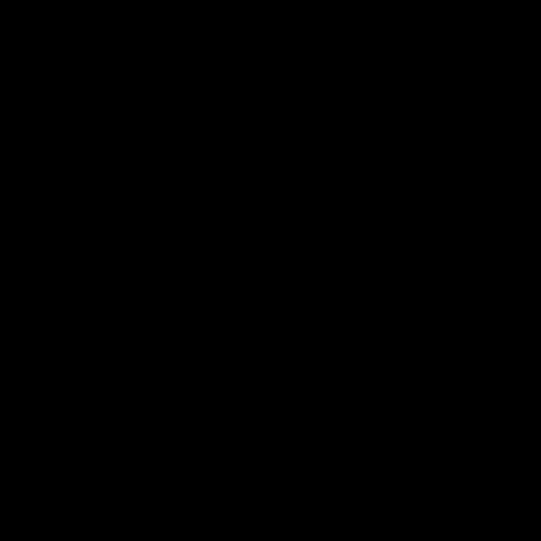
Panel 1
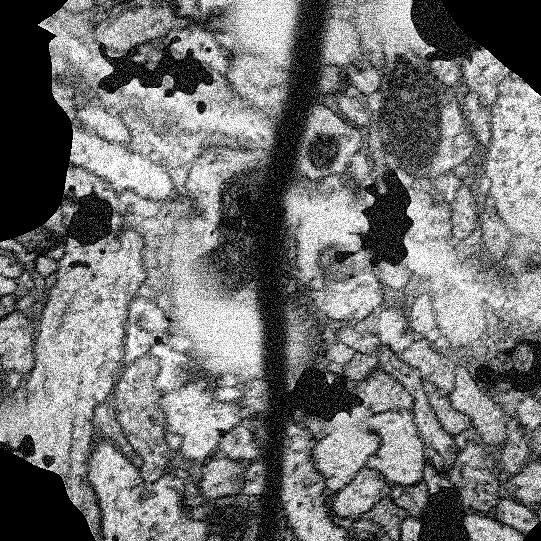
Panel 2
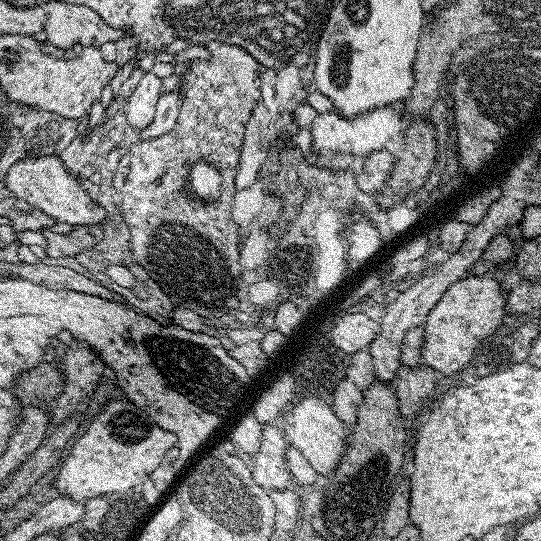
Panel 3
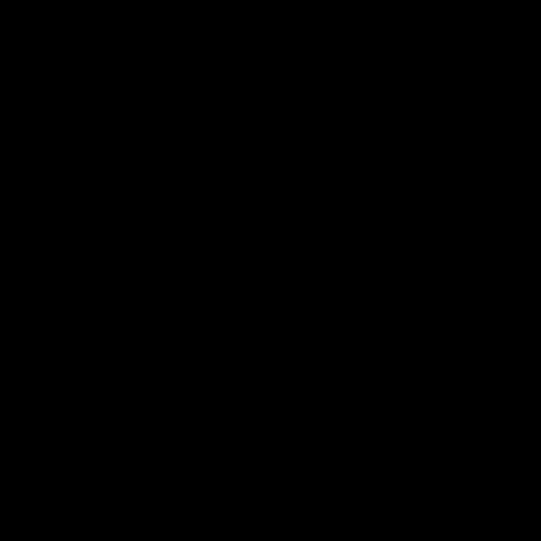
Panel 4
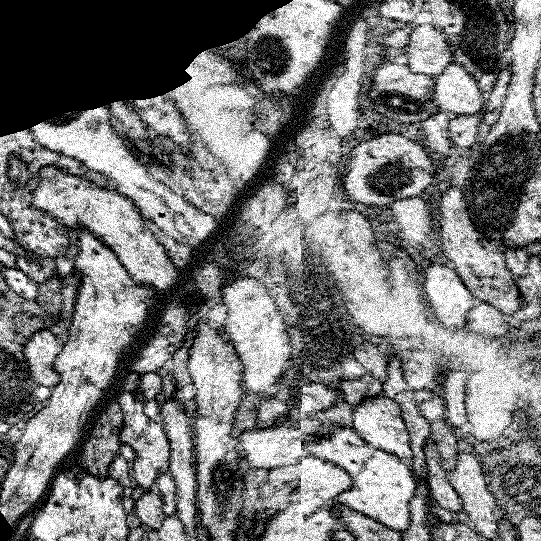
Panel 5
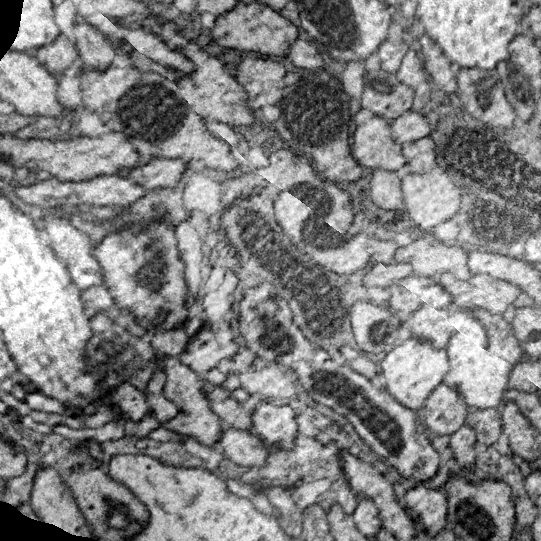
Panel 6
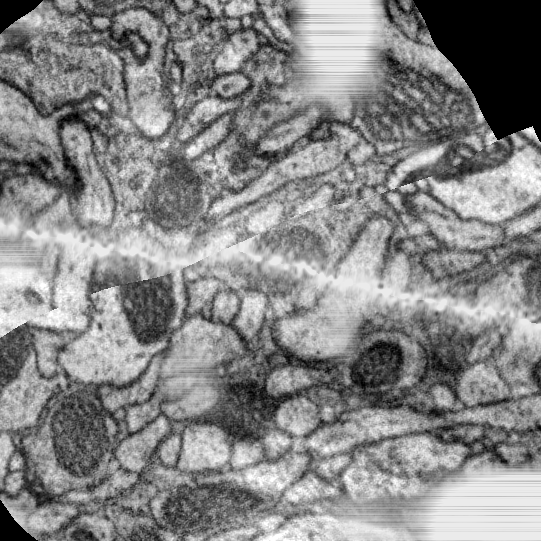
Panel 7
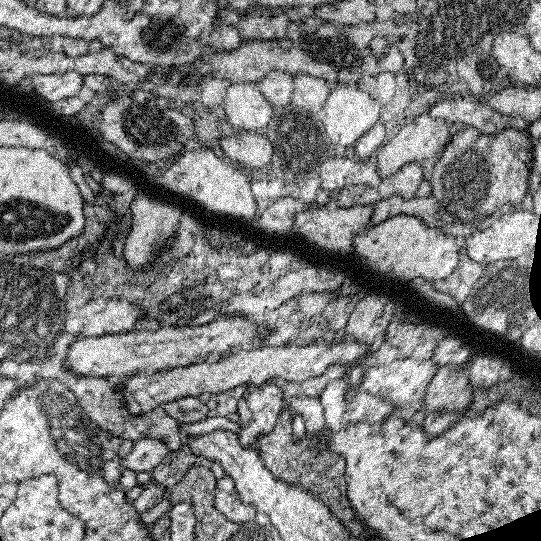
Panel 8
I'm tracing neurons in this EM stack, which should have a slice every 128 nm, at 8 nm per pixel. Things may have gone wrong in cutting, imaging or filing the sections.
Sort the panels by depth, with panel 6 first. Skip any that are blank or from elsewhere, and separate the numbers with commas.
6, 2, 5, 8, 7, 3

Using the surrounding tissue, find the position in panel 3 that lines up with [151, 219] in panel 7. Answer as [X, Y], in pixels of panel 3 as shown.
[189, 298]

